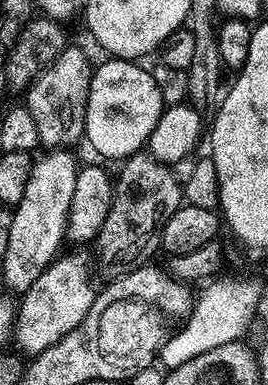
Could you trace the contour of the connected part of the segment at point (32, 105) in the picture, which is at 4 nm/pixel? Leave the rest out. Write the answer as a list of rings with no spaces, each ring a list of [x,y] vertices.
[[[68,46],[25,89],[24,106],[36,121],[36,134],[46,146],[74,146],[86,135],[85,118],[88,110],[90,80],[94,68],[82,48]]]

